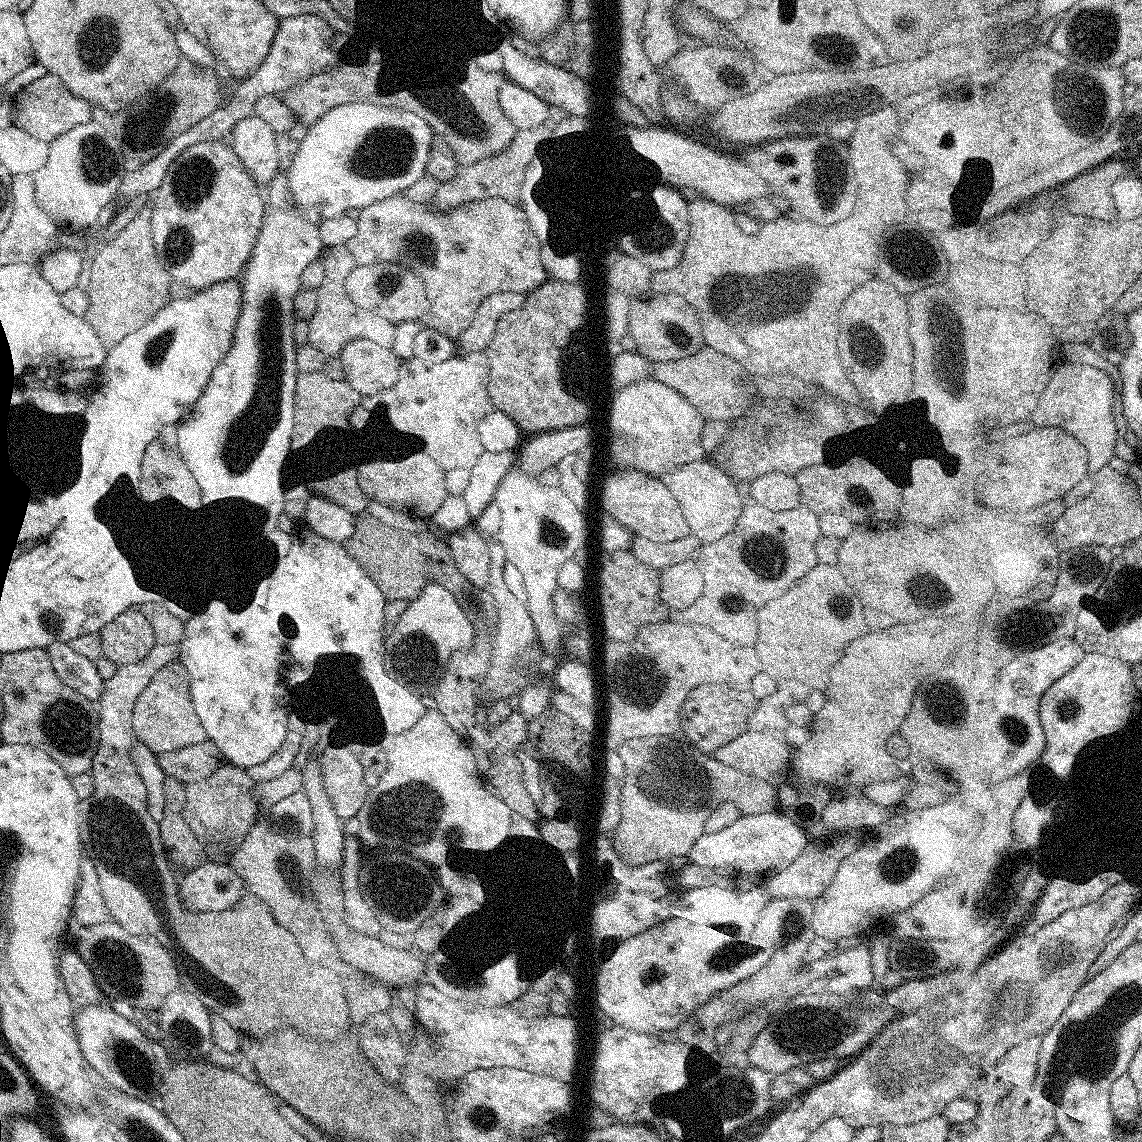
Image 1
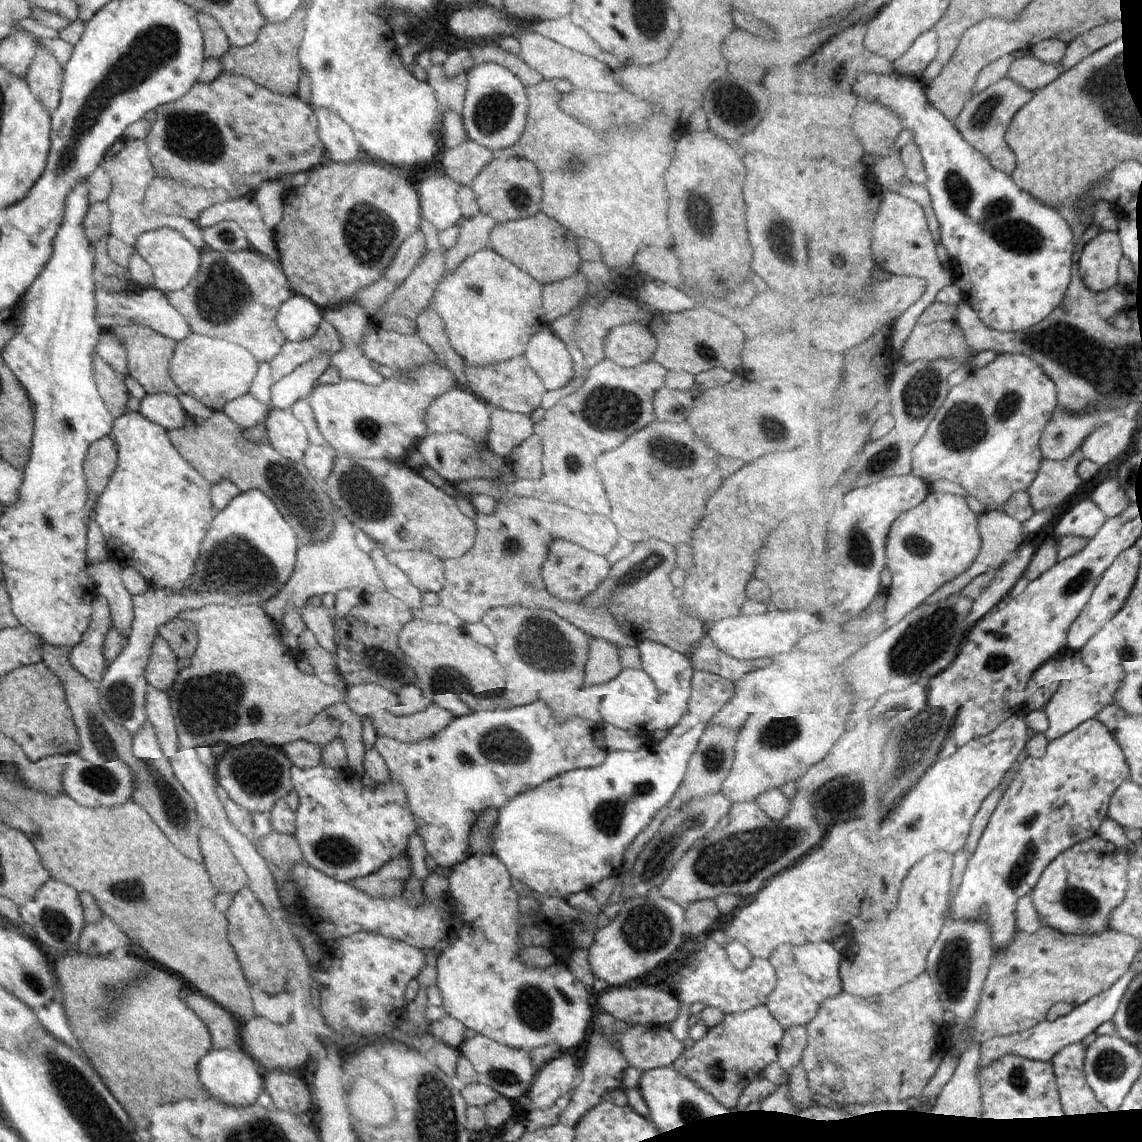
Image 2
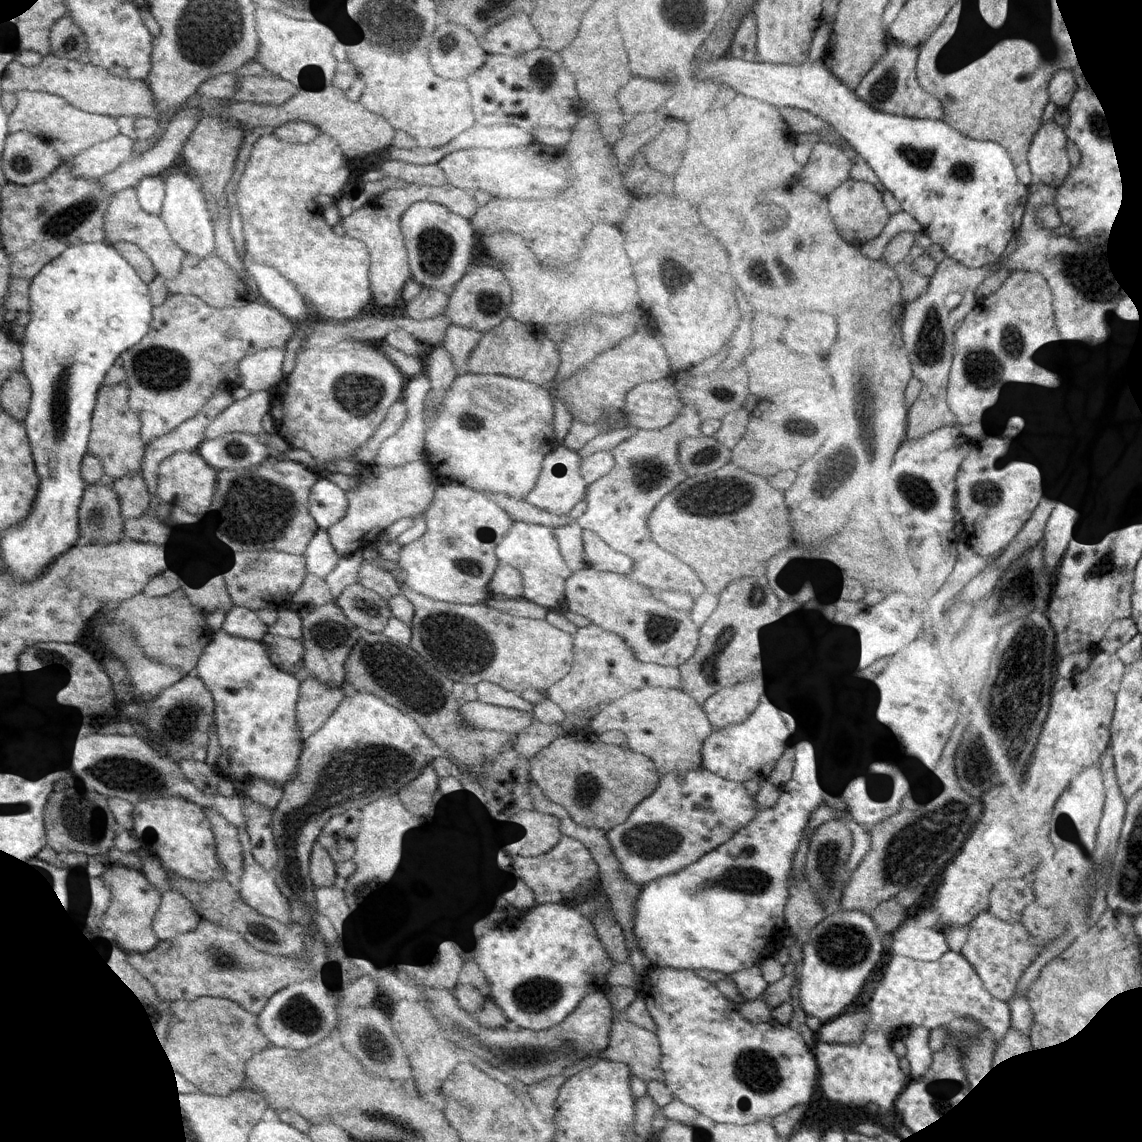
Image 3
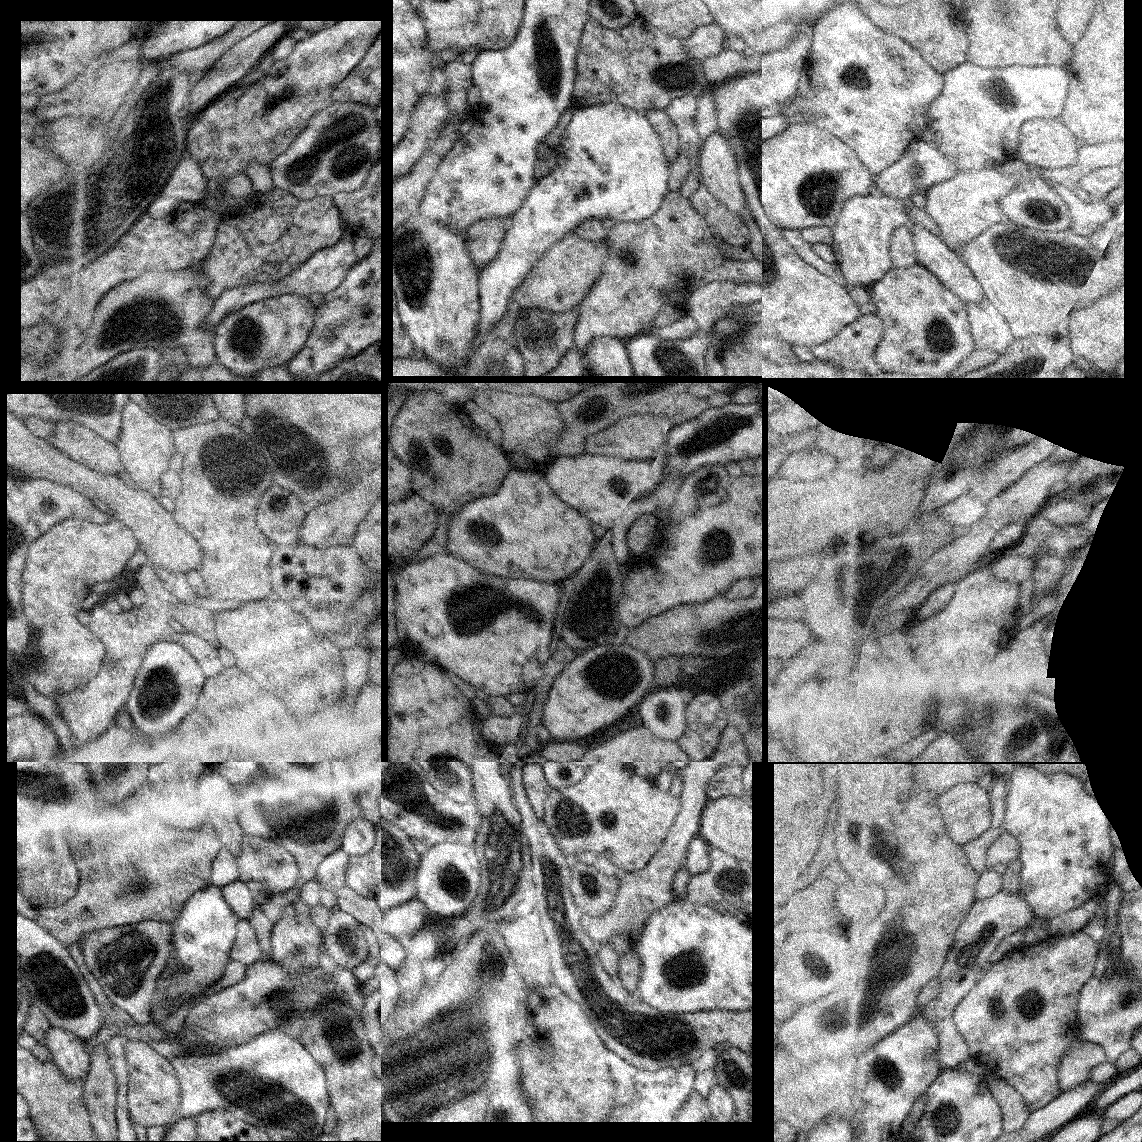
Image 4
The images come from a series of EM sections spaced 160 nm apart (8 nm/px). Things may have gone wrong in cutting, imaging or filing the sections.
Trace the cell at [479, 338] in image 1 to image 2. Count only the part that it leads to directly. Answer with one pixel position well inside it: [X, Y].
[270, 195]

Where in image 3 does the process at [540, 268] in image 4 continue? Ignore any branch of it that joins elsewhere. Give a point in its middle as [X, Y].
[116, 439]

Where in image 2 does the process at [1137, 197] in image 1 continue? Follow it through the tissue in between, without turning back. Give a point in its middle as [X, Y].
[926, 49]

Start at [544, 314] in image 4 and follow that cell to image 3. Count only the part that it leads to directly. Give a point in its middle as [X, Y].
[132, 491]

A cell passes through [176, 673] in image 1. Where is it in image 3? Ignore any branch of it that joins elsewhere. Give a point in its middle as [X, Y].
[136, 902]

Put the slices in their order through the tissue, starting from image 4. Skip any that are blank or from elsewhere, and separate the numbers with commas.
4, 3, 2, 1

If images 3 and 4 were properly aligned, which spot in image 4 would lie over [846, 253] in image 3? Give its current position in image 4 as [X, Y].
[937, 842]

